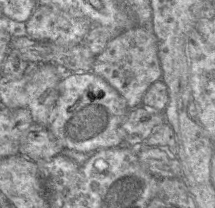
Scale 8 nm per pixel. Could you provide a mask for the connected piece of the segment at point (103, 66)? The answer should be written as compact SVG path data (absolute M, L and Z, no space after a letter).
M142 26L114 34L106 48L96 56L91 71L117 90L130 110L142 105L145 92L162 78L156 36L151 28Z

